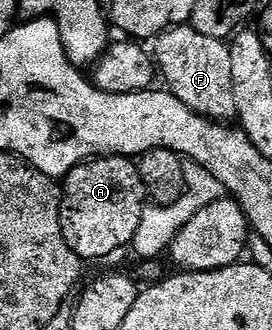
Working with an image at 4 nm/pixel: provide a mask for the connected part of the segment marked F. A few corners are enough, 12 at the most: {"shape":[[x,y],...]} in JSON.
{"shape":[[193,25],[159,34],[165,85],[205,118],[237,115],[232,56]]}

